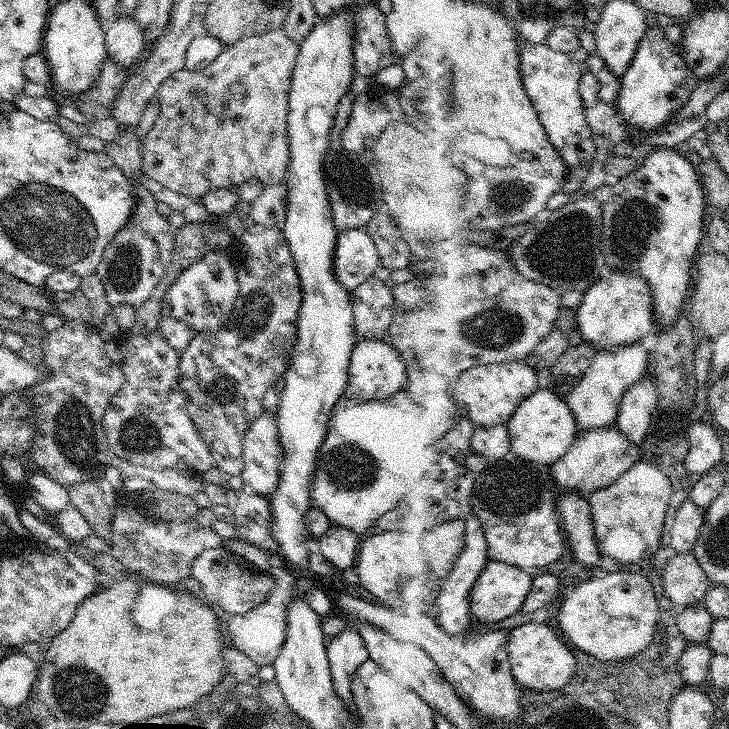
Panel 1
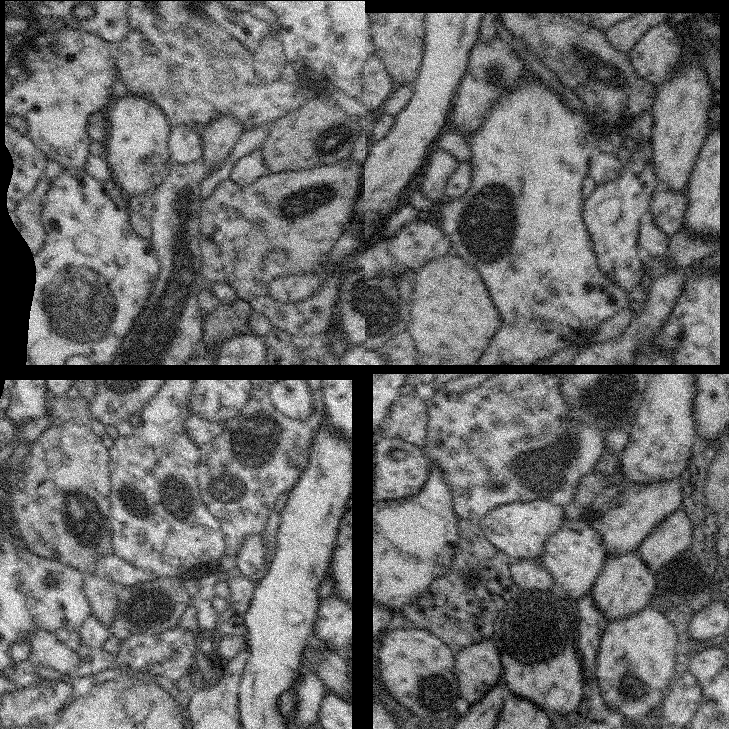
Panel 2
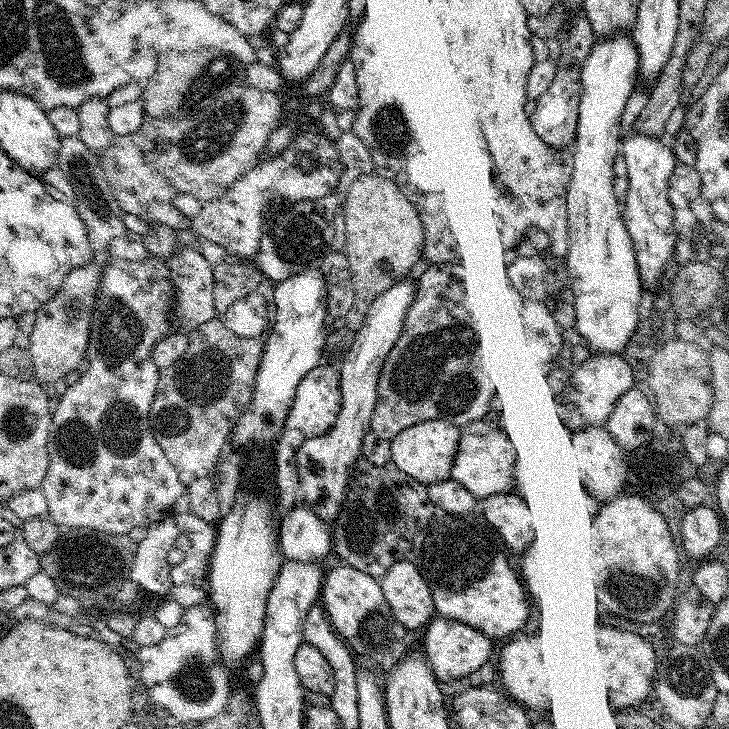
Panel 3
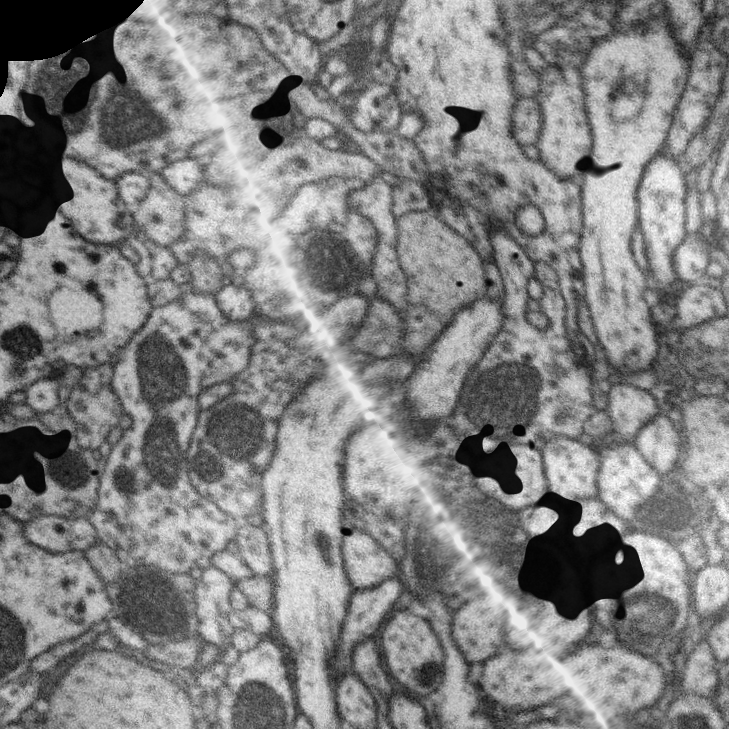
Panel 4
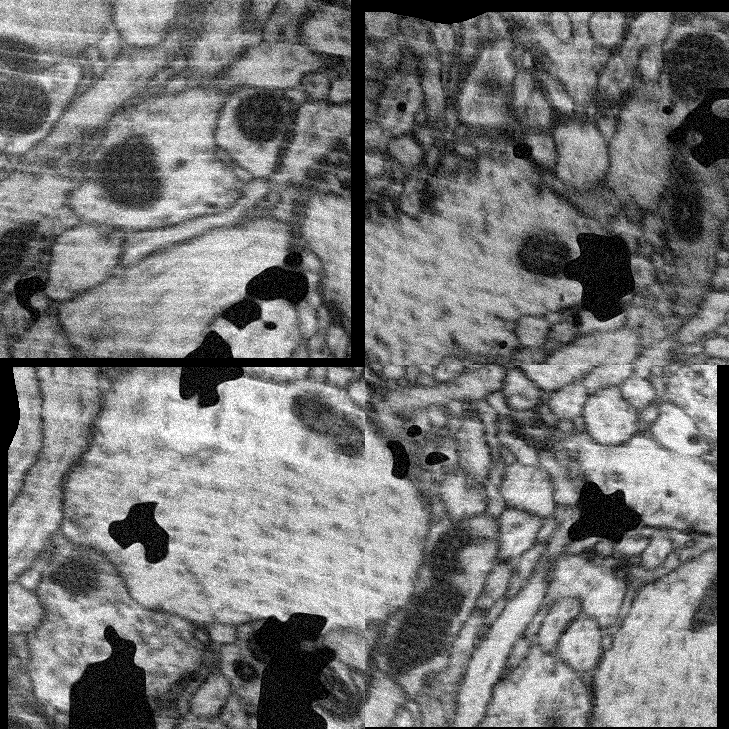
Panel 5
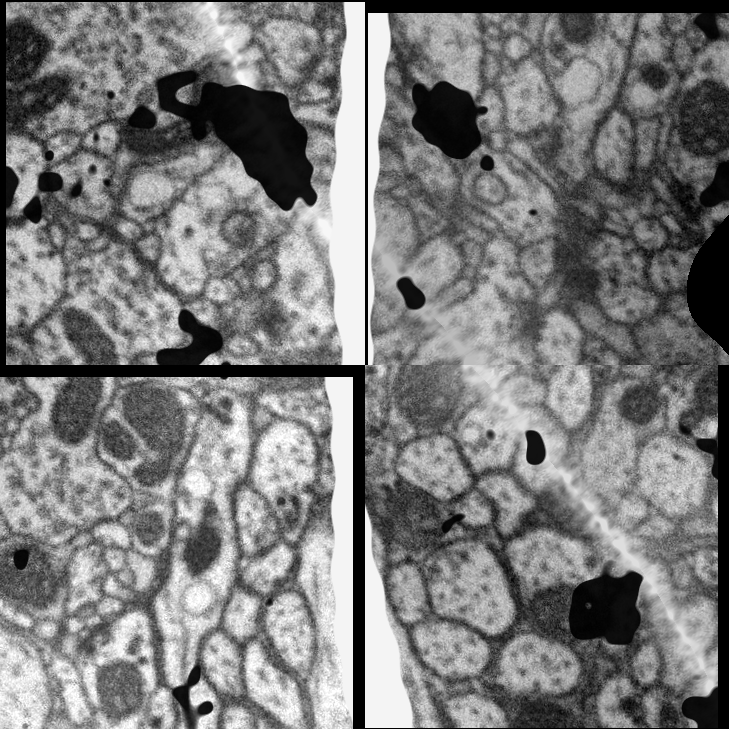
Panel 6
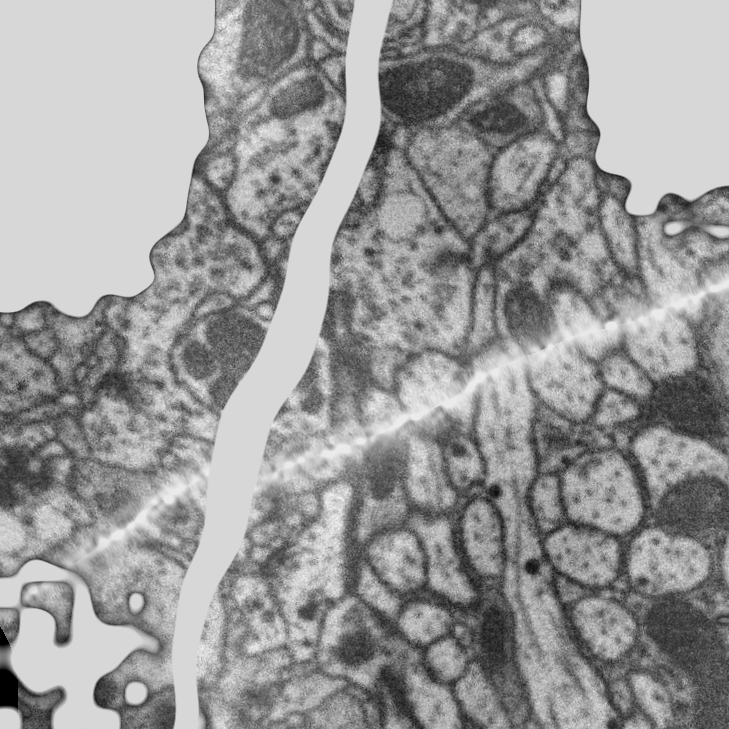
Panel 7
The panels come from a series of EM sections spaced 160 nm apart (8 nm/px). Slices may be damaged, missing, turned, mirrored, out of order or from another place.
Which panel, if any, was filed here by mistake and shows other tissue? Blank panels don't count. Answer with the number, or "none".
5

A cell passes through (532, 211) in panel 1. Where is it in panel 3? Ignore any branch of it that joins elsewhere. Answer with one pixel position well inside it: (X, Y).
(472, 54)

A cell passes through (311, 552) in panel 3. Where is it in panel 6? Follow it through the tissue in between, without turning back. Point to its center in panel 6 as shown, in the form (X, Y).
(257, 529)

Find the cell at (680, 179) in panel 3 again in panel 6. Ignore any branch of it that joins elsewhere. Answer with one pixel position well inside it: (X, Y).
(649, 233)

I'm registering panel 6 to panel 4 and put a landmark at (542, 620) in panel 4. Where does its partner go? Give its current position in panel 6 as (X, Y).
(476, 613)

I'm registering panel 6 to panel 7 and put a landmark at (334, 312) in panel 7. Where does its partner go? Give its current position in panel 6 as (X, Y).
(203, 381)

